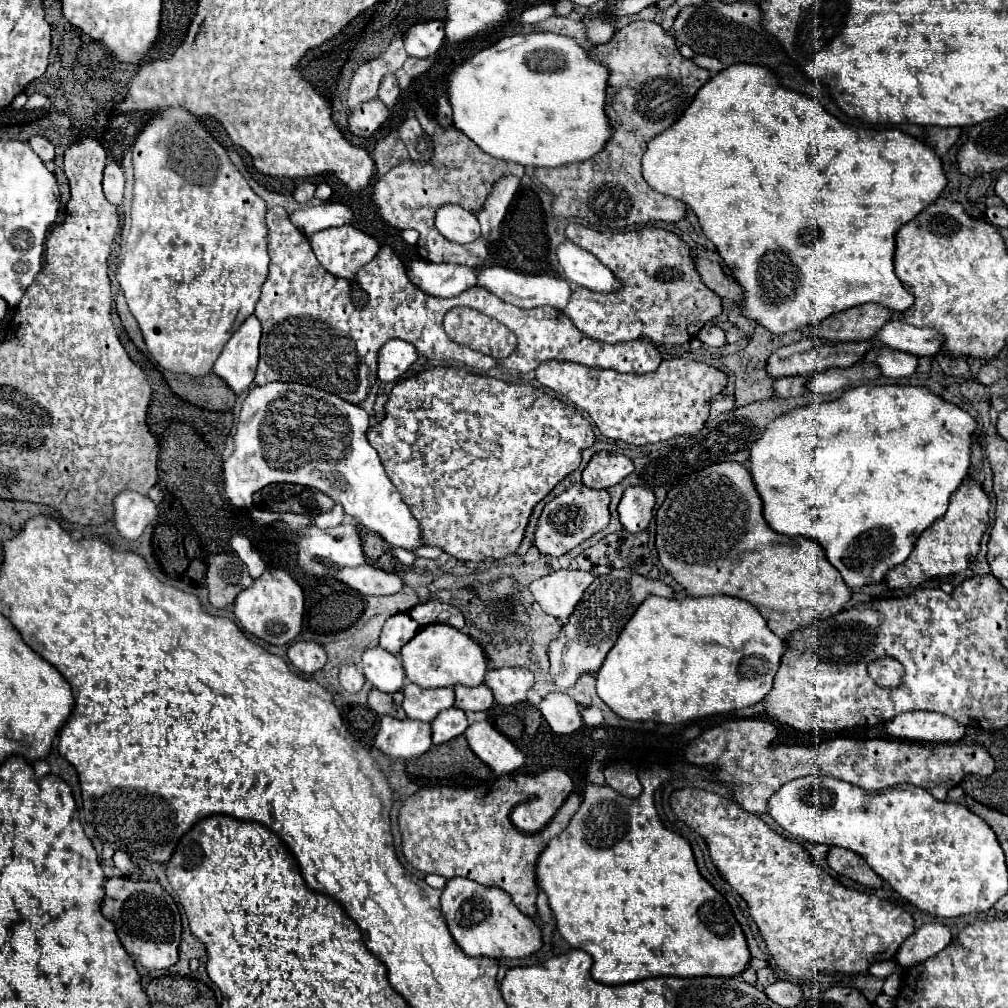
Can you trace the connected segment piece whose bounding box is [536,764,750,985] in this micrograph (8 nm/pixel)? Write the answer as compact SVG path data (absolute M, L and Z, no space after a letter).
M653 764L648 768L639 768L638 778L642 783L643 791L640 797L628 799L620 793L616 793L614 789L610 789L608 785L596 785L592 781L584 783L584 791L582 791L582 803L580 809L576 811L576 815L572 817L572 821L568 823L568 827L554 837L546 849L540 853L538 861L536 861L536 881L538 887L546 893L548 897L548 905L556 917L556 927L560 931L560 935L576 949L584 949L586 953L592 955L594 965L592 965L592 977L600 983L606 985L622 985L622 983L632 983L632 981L640 981L640 979L648 979L648 977L658 977L658 975L676 975L676 977L704 977L704 975L712 975L712 977L734 977L738 975L744 967L748 967L748 945L744 939L744 933L738 925L738 921L734 919L730 905L726 903L726 899L698 873L696 861L694 861L694 853L692 847L688 843L688 839L684 839L682 835L670 831L668 827L664 827L664 823L660 821L660 815L656 811L654 802L654 794L658 787L661 787L666 779L678 780L683 774L677 771L668 771L668 768L661 765Z

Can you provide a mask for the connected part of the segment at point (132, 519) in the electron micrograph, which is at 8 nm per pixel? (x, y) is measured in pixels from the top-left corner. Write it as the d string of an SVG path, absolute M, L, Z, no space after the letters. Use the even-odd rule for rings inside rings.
M122 491L116 495L114 509L114 525L126 539L138 539L160 513L160 507L150 497L136 491Z

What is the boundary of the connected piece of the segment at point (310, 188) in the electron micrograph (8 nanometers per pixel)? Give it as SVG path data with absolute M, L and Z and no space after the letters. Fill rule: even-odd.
M302 183L302 185L298 185L296 191L294 191L294 199L296 199L298 203L306 203L306 201L314 199L314 191L316 191L316 185L314 185L314 183Z

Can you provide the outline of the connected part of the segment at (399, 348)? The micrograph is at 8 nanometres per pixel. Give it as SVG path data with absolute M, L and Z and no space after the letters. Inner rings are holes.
M392 339L380 349L378 357L378 379L384 383L398 381L412 363L416 363L418 353L414 345L408 345L406 341Z

